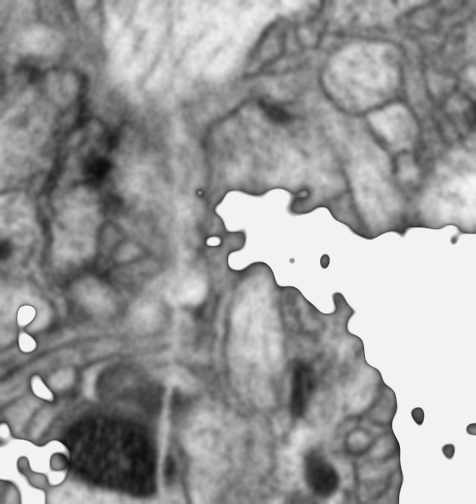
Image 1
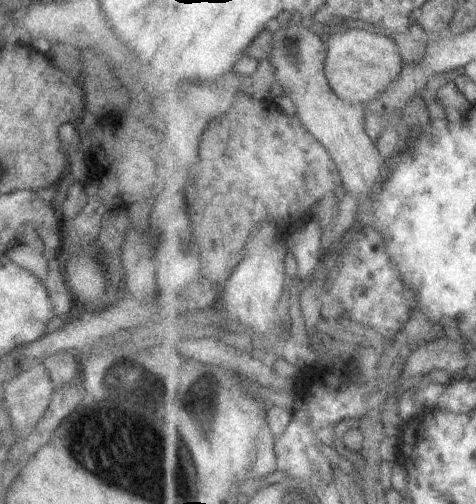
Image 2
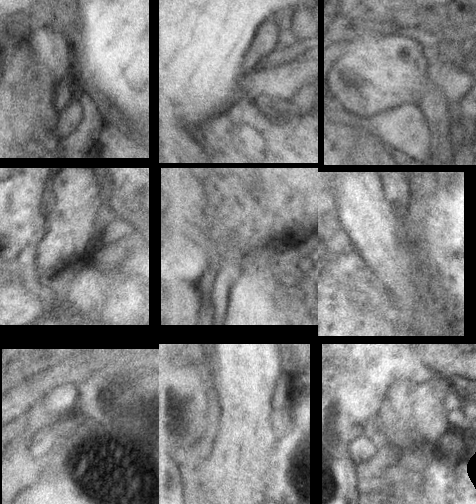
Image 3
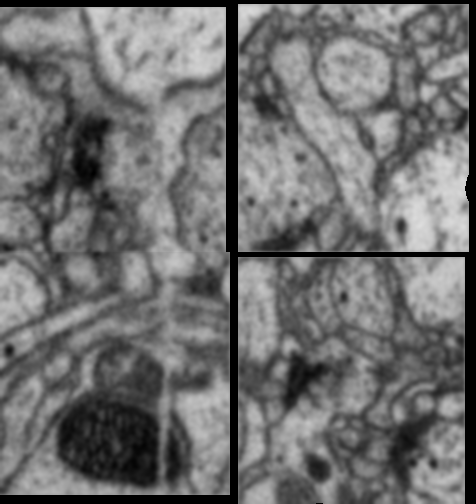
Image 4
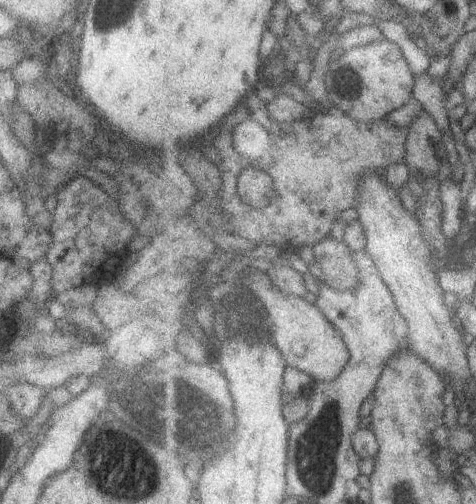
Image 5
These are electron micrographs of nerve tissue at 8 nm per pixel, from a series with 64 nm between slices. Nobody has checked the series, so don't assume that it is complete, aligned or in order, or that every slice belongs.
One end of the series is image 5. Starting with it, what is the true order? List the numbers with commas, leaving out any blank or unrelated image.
5, 3, 1, 4, 2

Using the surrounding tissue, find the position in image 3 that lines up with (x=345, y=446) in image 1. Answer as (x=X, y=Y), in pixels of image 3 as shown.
(x=345, y=453)

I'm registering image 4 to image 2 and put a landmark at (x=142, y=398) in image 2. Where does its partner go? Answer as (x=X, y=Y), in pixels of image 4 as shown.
(x=137, y=383)

